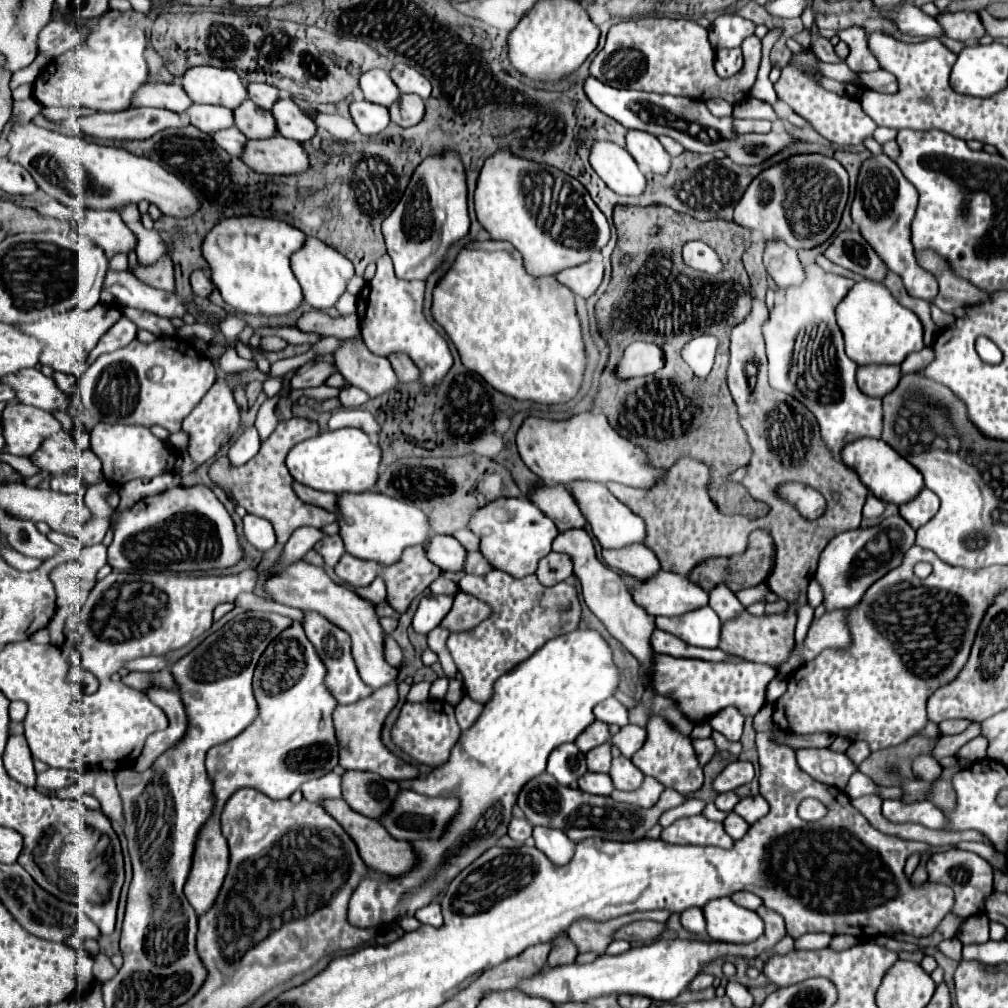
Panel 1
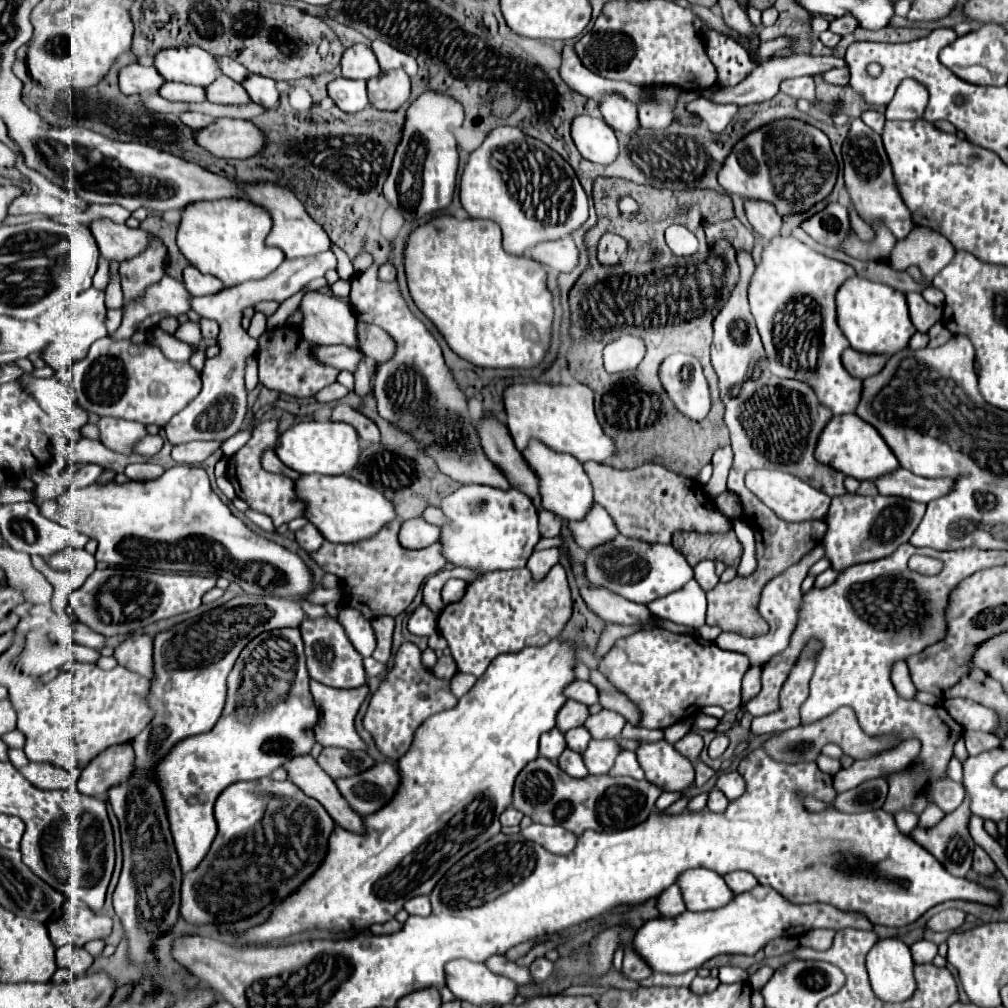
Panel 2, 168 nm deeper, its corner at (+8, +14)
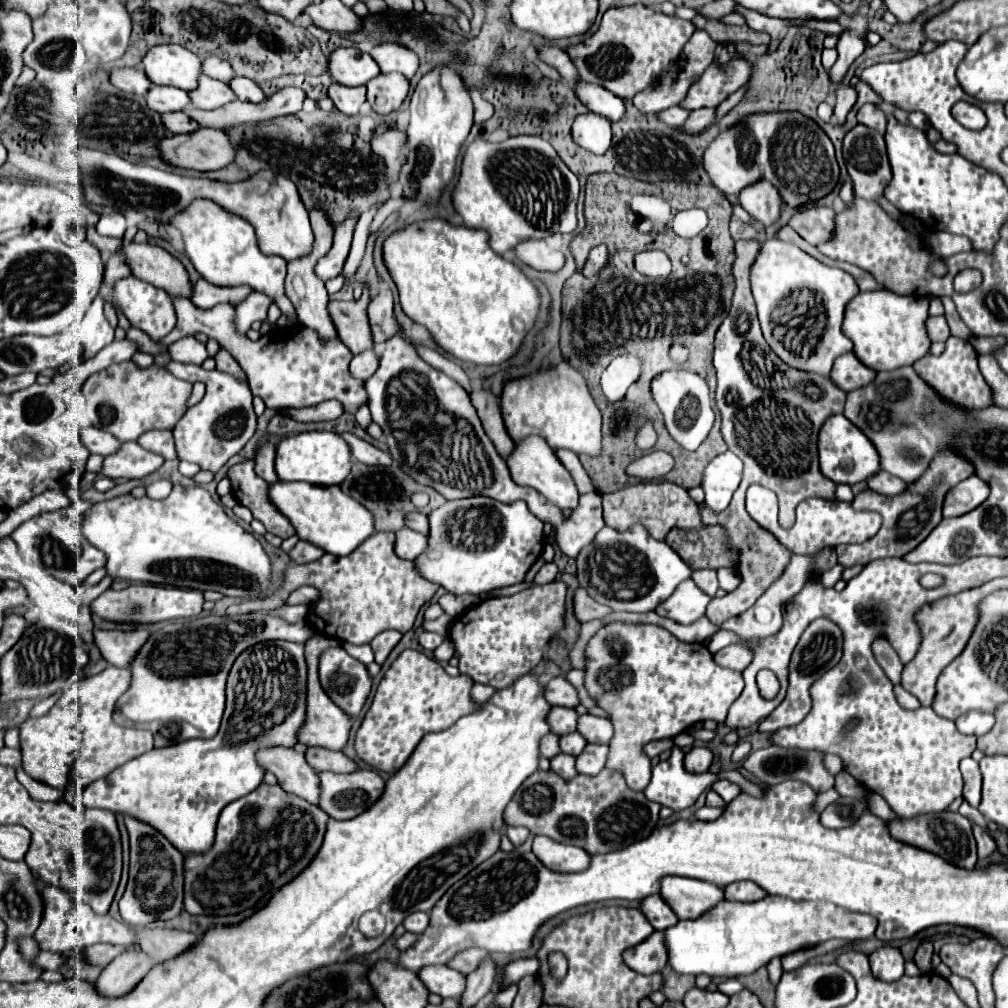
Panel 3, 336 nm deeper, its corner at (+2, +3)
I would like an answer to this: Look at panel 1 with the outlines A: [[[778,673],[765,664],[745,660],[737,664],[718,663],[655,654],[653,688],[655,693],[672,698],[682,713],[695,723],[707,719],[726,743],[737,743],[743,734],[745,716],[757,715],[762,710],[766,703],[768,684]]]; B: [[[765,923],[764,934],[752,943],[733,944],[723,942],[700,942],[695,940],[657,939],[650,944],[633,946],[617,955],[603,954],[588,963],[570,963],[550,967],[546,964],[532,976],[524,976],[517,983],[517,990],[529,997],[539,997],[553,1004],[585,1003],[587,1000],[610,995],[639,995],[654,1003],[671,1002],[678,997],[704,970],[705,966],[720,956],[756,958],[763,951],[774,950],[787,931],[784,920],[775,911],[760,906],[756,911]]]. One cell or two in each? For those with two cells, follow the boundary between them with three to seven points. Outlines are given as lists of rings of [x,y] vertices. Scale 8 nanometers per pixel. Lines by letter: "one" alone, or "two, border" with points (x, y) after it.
A: two, border (745, 715), (735, 706), (729, 705), (718, 710), (708, 720)
B: one

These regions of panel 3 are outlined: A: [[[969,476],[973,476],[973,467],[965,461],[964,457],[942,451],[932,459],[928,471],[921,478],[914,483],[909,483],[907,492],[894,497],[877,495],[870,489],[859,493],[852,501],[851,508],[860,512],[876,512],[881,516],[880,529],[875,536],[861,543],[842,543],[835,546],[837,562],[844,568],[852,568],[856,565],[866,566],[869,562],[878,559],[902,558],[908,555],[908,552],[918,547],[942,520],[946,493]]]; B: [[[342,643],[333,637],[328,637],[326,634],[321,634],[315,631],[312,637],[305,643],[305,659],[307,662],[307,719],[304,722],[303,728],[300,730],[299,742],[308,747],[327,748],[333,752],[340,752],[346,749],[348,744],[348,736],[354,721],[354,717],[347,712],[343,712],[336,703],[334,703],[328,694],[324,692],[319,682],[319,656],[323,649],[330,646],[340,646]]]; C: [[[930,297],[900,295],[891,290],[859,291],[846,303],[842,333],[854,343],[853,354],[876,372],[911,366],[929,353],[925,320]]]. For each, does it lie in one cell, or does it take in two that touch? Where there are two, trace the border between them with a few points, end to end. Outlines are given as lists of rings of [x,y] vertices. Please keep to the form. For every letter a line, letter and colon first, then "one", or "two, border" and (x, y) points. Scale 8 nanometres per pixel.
A: one
B: one
C: one

